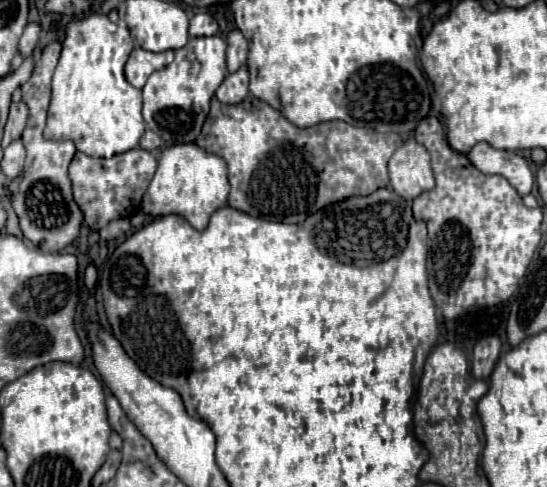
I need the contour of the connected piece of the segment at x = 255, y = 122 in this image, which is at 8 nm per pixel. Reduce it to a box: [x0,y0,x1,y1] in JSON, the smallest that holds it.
[197,96,401,222]

